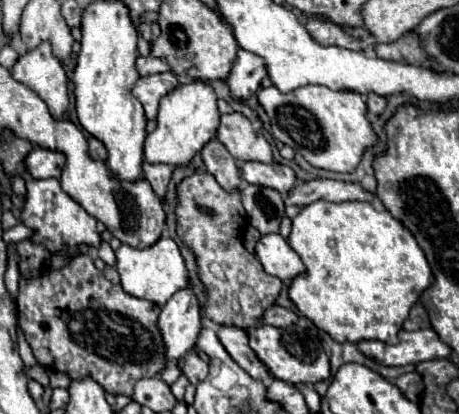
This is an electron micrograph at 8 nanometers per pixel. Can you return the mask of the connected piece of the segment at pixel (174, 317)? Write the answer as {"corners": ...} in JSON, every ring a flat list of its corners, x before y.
{"corners":[[187,284,161,308,159,330,167,346,167,358,177,360,193,350,201,328,201,302,193,286]]}

